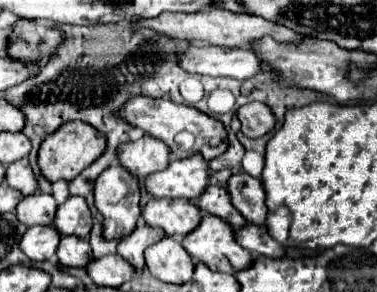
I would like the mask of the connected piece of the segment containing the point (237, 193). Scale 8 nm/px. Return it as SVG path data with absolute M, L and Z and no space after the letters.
M232 174L228 180L228 194L232 198L234 208L250 222L264 224L268 208L266 208L266 192L262 188L262 180L250 174Z

